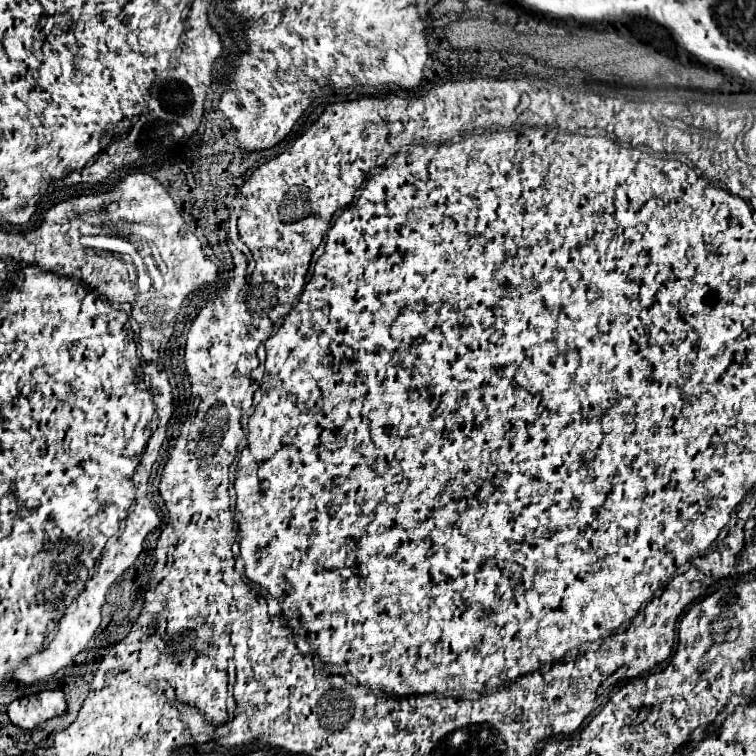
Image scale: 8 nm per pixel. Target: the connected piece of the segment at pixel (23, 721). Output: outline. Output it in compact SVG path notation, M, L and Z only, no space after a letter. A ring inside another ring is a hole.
M43 690L17 698L9 704L9 718L15 726L31 730L49 718L61 716L67 708L65 694L61 690Z

